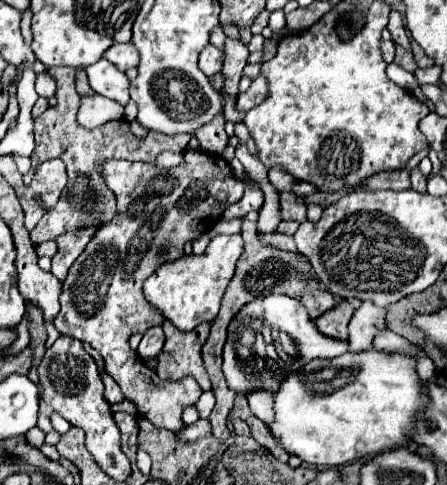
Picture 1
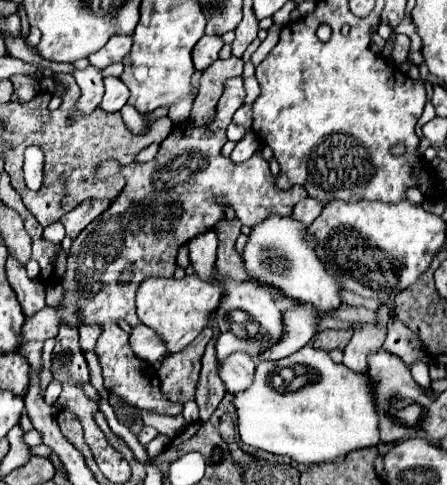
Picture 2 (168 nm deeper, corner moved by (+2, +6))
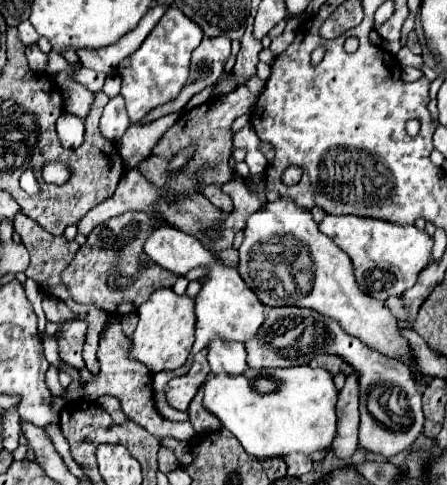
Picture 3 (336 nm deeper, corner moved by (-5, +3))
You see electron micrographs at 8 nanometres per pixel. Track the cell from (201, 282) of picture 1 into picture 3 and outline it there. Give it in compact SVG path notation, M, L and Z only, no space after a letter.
M160 289L150 295L150 299L140 307L140 321L132 335L132 357L140 363L148 365L152 373L158 371L174 371L184 365L192 345L194 345L194 299L184 295L176 295L172 289Z

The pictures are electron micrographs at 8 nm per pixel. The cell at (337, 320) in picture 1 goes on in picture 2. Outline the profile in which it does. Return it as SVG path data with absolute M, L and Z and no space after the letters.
M323 330L321 334L315 336L313 348L325 350L325 352L331 352L335 348L345 350L345 346L349 344L351 336L353 336L353 330Z

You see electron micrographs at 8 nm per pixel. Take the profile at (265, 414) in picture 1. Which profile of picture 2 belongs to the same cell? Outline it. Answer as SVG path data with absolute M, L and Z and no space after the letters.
M233 352L233 354L229 354L225 360L219 360L219 378L223 380L223 384L227 386L227 390L229 392L241 392L241 390L245 390L245 388L249 388L251 386L251 382L253 382L253 374L255 374L255 360L249 356L249 354L245 354L245 352Z

